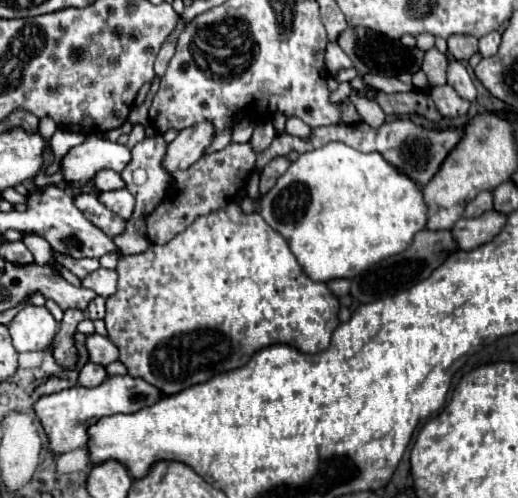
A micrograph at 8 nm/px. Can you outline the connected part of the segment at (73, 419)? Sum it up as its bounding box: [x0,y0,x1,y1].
[33,374,163,454]

